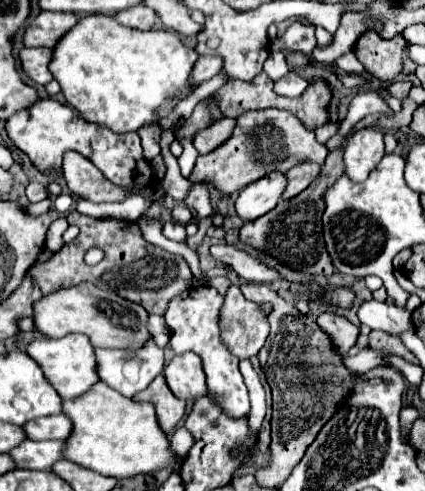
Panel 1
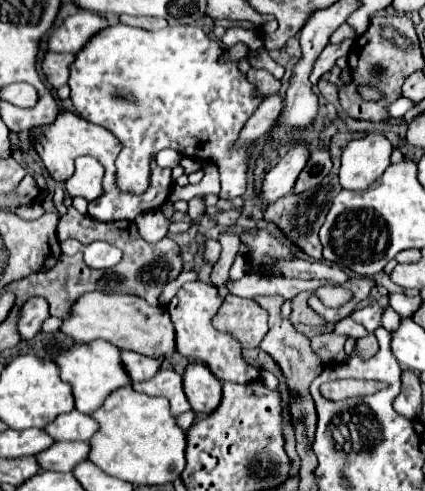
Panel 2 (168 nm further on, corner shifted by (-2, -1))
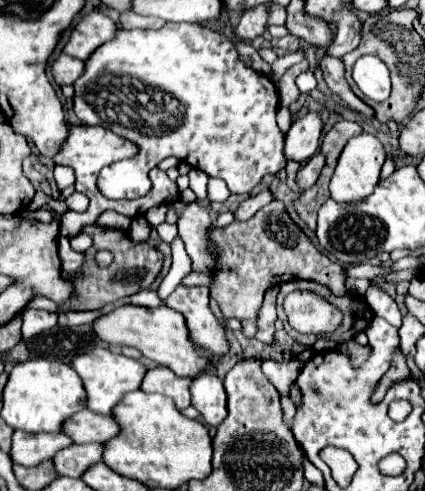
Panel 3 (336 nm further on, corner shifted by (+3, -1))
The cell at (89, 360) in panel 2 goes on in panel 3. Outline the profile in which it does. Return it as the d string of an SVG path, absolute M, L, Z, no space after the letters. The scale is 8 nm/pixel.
M96 348L90 350L86 354L80 354L74 362L72 362L74 370L80 374L84 388L86 388L86 408L90 408L92 412L100 412L110 416L114 406L124 398L124 394L134 392L140 388L144 374L148 372L144 364L140 364L138 360L126 358L110 348Z

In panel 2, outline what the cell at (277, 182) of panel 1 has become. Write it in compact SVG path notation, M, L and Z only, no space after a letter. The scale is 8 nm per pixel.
M305 142L291 146L289 152L265 174L259 198L265 200L267 204L273 204L279 198L287 196L293 190L299 172L305 168L307 158L309 158L309 148Z

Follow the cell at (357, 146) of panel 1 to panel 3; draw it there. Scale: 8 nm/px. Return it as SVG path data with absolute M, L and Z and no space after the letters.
M360 134L360 136L350 138L348 144L344 146L342 154L340 154L336 172L330 180L330 194L332 194L330 198L336 202L366 200L374 192L374 186L380 180L380 168L382 168L384 160L386 160L386 152L384 152L380 140L374 138L372 134Z

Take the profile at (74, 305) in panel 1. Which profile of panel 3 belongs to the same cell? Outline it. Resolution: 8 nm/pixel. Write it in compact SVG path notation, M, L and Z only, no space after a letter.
M126 304L106 316L100 316L92 324L92 328L100 336L100 340L104 340L106 344L134 346L146 358L150 358L152 362L156 362L160 366L168 366L178 376L196 378L210 370L212 358L208 358L200 348L196 348L196 344L192 344L192 340L188 336L188 328L184 324L184 316L180 316L180 312L168 308L166 304L160 304L155 308Z

